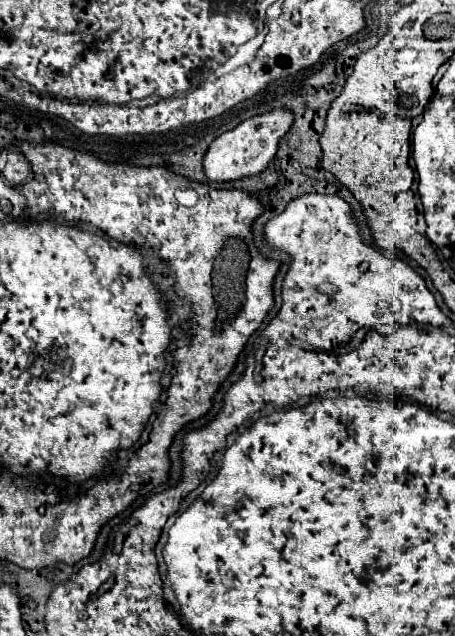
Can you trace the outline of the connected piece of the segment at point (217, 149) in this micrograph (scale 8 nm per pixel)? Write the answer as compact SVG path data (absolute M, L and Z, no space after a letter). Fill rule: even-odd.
M274 109L270 113L256 115L242 121L238 127L234 127L232 131L226 131L224 135L216 137L210 143L204 157L204 175L210 181L224 183L224 181L238 181L242 177L262 173L274 159L278 151L278 143L288 133L290 125L292 125L292 113L286 109Z

